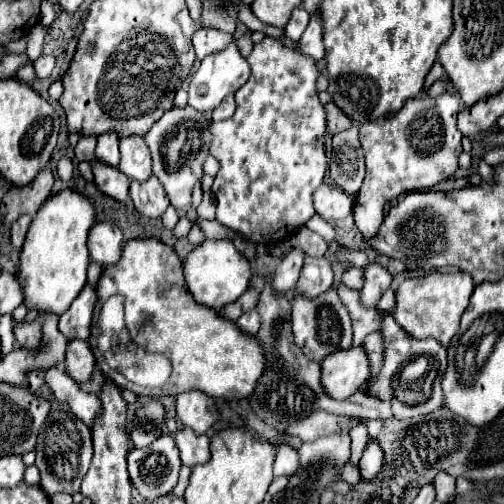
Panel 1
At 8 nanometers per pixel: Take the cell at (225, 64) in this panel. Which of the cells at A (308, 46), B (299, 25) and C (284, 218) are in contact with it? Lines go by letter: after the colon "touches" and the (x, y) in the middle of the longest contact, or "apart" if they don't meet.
A: apart
B: apart
C: touches (249, 75)

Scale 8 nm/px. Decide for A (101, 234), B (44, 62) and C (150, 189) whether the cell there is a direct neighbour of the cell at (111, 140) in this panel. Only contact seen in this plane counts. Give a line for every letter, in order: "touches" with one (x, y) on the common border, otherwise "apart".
A: apart
B: apart
C: apart

